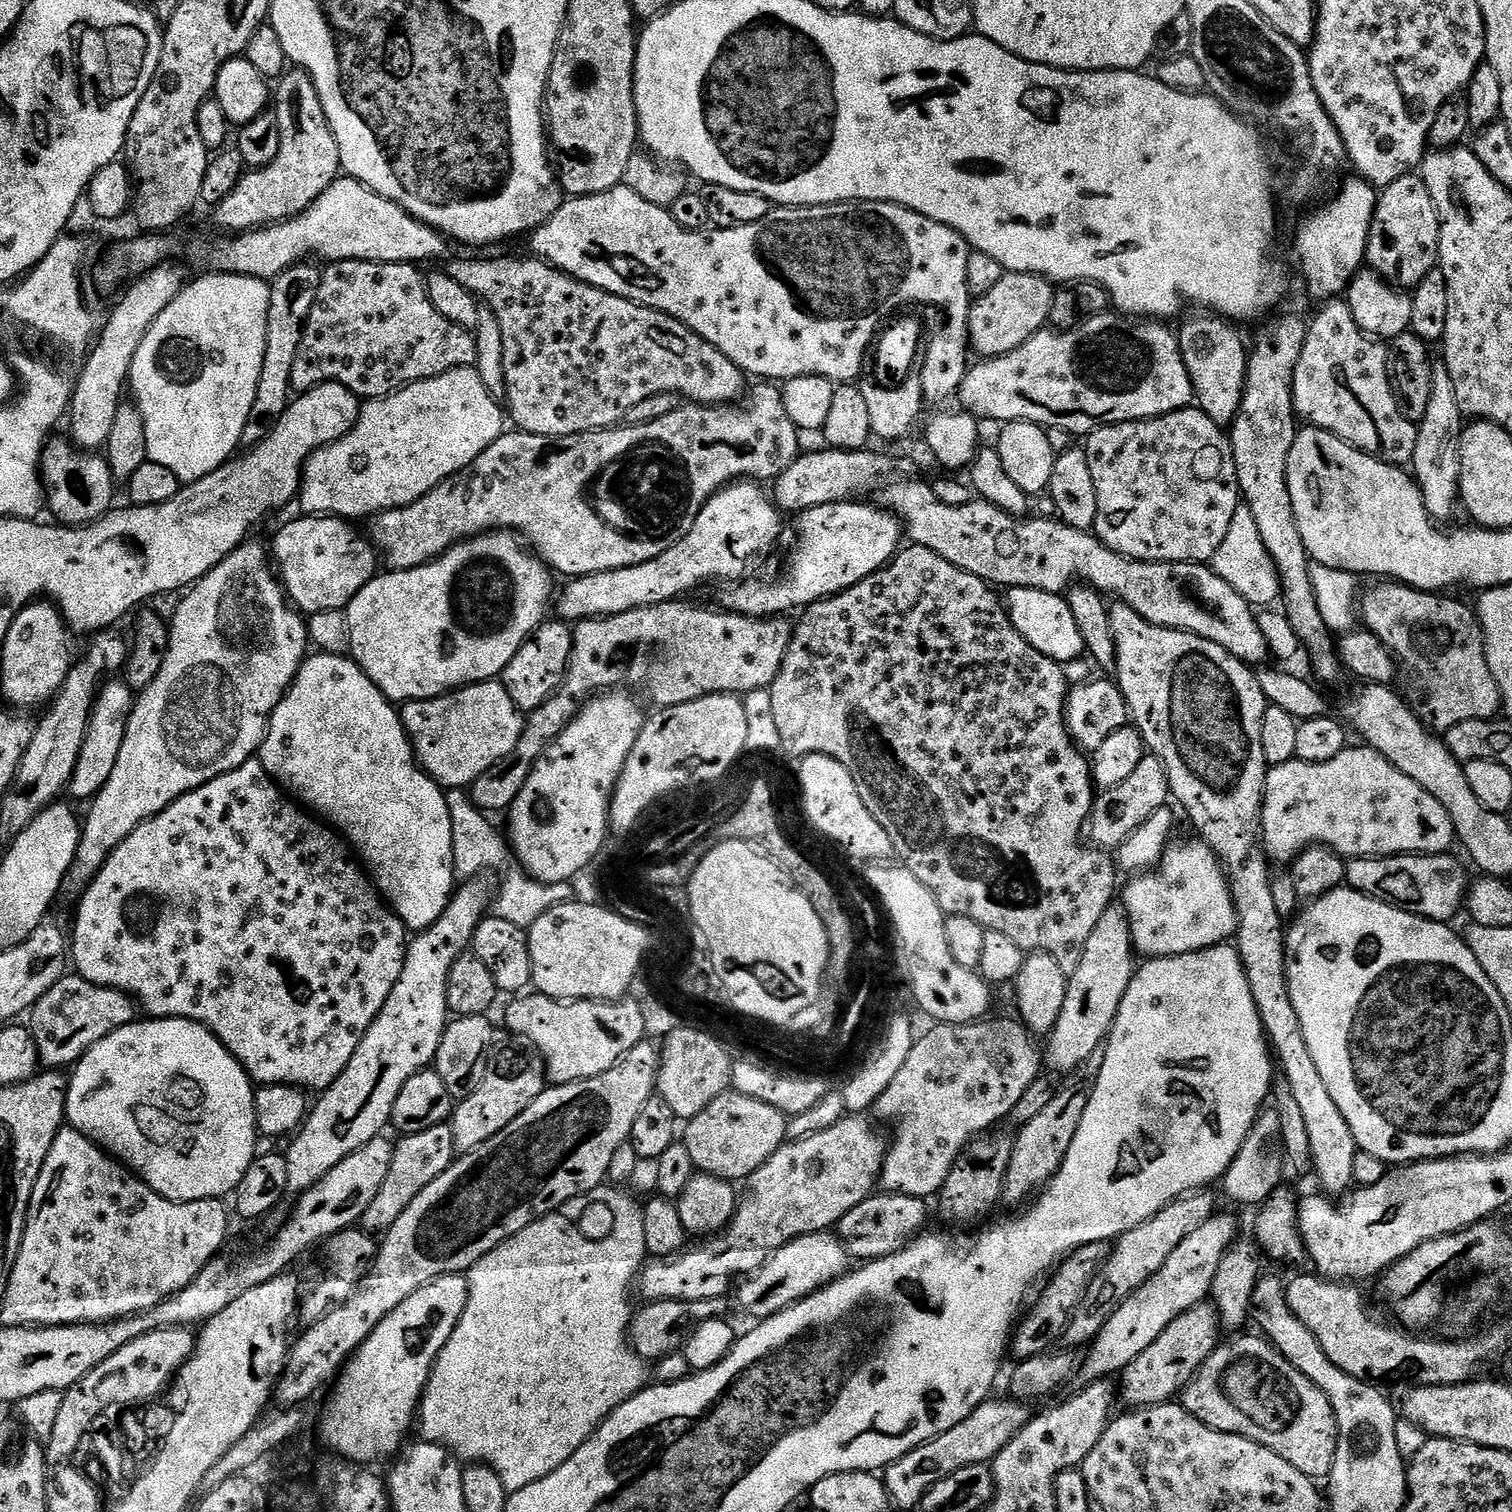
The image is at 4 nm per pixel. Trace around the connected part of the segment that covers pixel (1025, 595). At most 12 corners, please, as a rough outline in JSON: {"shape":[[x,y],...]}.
{"shape":[[1010,588],[1012,624],[1058,665],[1085,655],[1059,592]]}

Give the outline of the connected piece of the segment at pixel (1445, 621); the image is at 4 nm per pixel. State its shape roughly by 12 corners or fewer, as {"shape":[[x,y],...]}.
{"shape":[[1399,582],[1358,616],[1437,734],[1501,715],[1480,618]]}

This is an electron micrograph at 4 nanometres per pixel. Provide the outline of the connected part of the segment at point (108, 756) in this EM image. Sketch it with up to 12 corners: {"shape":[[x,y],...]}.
{"shape":[[105,683],[66,792],[91,801],[114,771],[132,713],[127,684]]}

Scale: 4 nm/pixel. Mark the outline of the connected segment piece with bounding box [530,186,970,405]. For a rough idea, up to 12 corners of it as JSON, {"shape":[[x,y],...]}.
{"shape":[[621,186],[531,233],[764,382],[859,381],[933,304],[970,367],[966,238],[881,200],[691,232]]}

